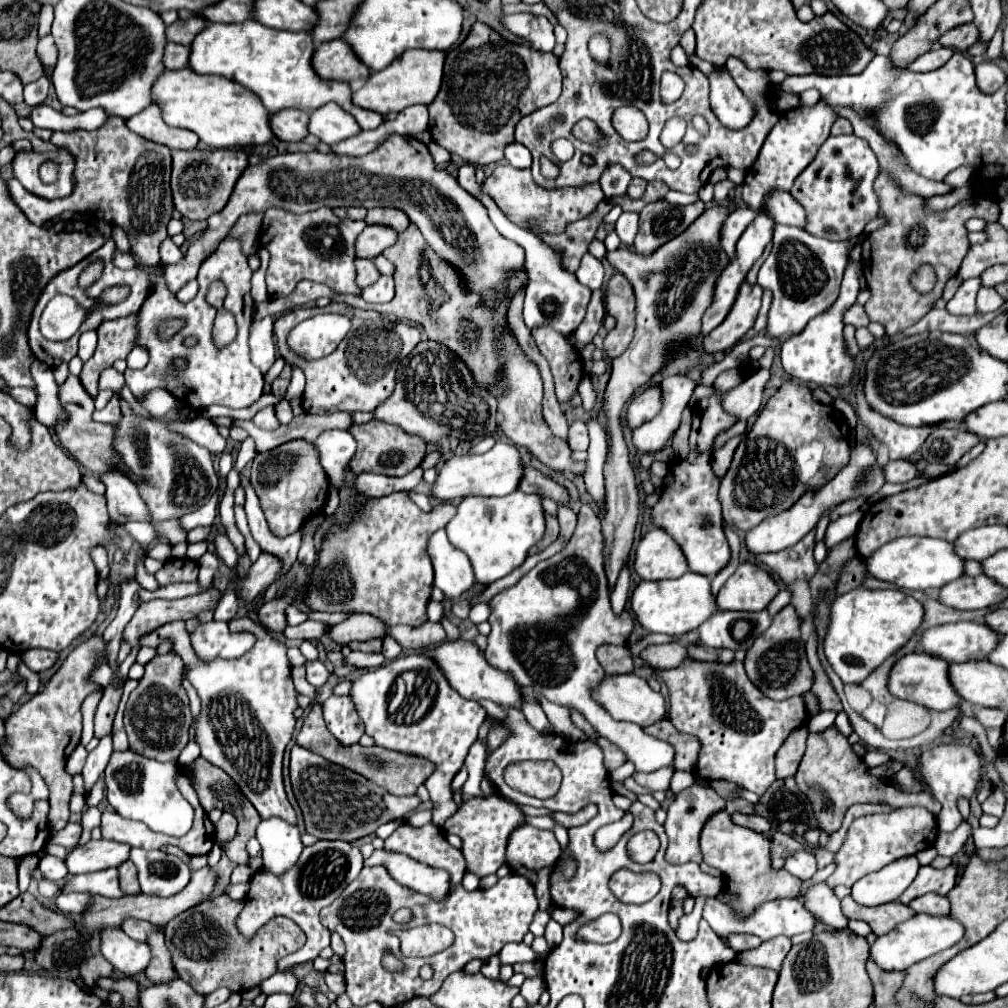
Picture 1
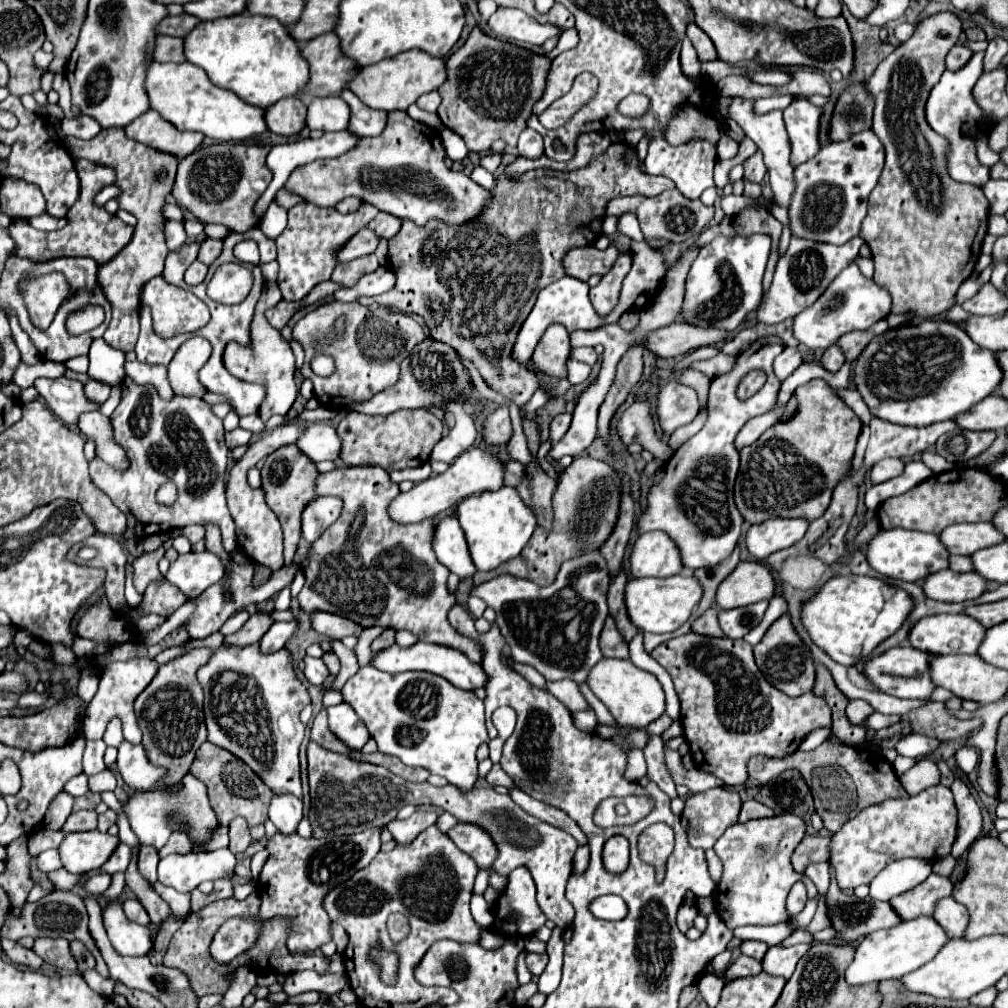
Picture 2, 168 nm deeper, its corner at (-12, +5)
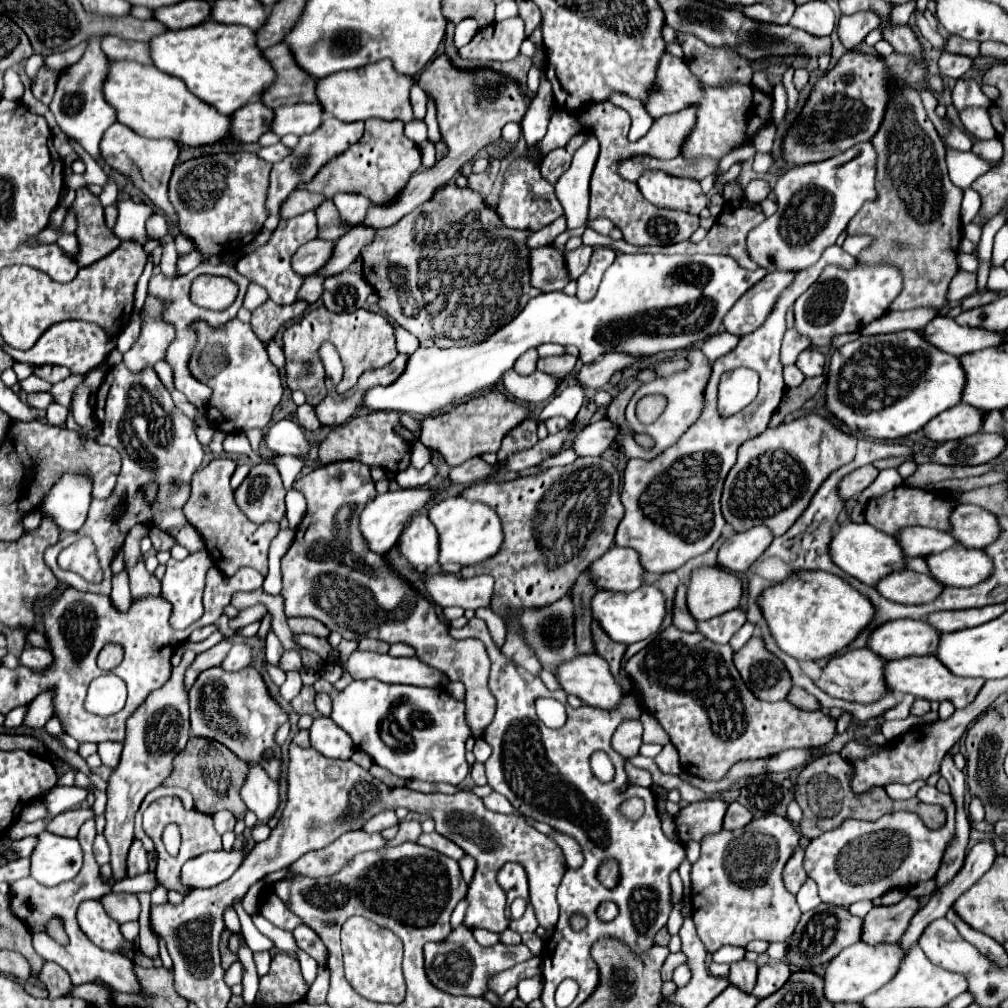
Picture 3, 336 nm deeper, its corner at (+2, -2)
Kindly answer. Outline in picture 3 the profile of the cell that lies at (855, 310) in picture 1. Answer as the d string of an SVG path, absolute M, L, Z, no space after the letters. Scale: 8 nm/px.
M855 264L851 270L841 266L825 266L821 276L797 298L795 302L795 328L813 340L813 348L829 346L829 340L837 334L859 332L869 322L881 318L891 302L901 294L903 274L897 266L875 264L863 266Z

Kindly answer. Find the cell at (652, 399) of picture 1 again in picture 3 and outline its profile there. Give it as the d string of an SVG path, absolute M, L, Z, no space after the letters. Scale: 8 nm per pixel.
M607 418L587 424L571 442L577 456L601 456L613 442L617 426Z

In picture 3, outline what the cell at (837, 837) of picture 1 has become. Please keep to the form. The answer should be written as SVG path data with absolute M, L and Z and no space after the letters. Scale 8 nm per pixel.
M797 848L795 854L789 858L789 862L787 862L787 866L785 866L783 882L785 882L785 888L787 888L791 894L797 894L805 880L807 880L807 876L805 876L805 870L803 870L803 850Z

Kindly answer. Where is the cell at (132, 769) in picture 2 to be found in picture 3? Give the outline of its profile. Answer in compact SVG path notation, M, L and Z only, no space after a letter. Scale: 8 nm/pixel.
M101 742L97 754L101 756L105 766L115 768L119 764L119 758L121 758L121 744L119 742Z

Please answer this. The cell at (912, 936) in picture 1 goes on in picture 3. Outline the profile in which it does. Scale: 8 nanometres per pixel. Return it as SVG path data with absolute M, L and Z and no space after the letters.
M857 942L849 948L845 948L827 964L827 970L823 974L825 998L831 1004L861 1002L865 996L869 996L871 992L875 992L877 988L881 988L883 984L887 984L893 978L893 972L897 972L903 954L905 954L905 950L901 950L899 944L881 944L877 948L869 948L867 944Z

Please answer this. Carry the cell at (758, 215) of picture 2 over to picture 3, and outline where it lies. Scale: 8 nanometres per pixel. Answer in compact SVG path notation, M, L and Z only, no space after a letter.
M737 198L737 200L729 200L725 202L719 218L715 220L713 228L709 230L709 234L705 236L705 240L701 240L699 244L693 242L679 242L679 244L669 244L669 246L631 246L625 240L611 240L607 238L607 246L625 252L625 254L729 254L741 268L747 270L757 270L757 264L753 264L749 260L749 254L745 250L745 240L751 228L759 226L765 220L765 214L761 210L761 206L757 202L749 202L747 198Z

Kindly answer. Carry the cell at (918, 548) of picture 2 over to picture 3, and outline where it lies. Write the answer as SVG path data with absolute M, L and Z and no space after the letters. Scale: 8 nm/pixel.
M851 520L841 522L839 530L833 534L833 538L829 542L829 556L835 566L839 566L843 572L847 572L849 576L853 576L859 582L869 584L869 586L877 584L877 580L881 580L881 576L887 576L889 572L905 568L903 566L905 554L901 552L897 540L893 536L873 528L867 522L863 522L863 524L857 524Z

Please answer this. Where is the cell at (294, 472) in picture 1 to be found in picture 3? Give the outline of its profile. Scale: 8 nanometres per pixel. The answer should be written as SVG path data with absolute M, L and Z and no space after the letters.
M257 464L235 490L235 502L253 522L281 520L285 516L285 488L273 464Z

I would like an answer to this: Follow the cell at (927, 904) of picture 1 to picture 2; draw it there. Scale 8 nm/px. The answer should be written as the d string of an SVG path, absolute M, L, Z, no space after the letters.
M945 897L935 903L933 917L935 917L935 921L939 921L939 925L943 925L943 929L947 929L949 937L953 937L953 939L963 937L963 931L967 927L967 919L969 919L965 905L957 903L953 897Z

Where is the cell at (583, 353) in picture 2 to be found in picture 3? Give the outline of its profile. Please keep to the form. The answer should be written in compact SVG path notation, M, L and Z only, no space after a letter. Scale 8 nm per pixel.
M539 344L537 352L539 352L539 356L561 356L565 352L565 348L561 344Z

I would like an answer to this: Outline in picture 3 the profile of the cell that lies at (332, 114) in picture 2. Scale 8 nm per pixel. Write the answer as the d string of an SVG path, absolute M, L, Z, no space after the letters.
M319 102L285 104L285 106L279 106L273 110L271 130L277 136L285 136L285 134L303 136L303 134L315 132L319 128L321 116L323 116L323 110L321 110Z

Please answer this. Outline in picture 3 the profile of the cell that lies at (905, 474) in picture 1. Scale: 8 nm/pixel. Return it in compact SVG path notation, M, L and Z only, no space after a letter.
M871 464L849 472L849 474L839 482L839 486L837 486L839 496L841 496L843 500L849 500L849 498L861 494L861 492L877 478L877 474L879 474L879 470L877 470L875 466L871 466Z

